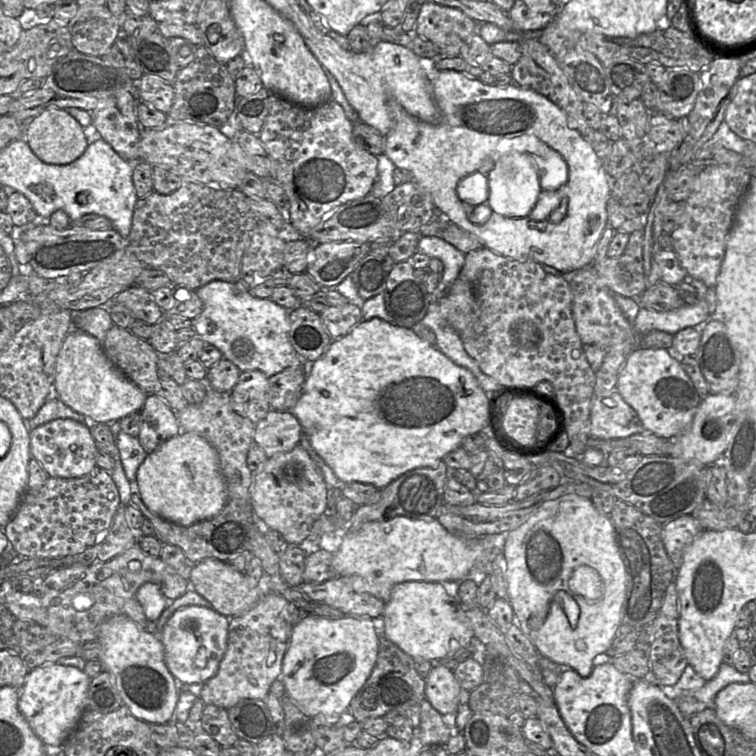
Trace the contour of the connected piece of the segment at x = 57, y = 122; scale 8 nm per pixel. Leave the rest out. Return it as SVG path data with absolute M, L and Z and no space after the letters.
M49 108L27 123L23 138L34 154L44 163L67 165L84 153L92 135L97 135L94 129L83 128L67 110Z

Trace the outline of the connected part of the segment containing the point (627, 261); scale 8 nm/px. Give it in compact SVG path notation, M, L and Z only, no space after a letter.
M643 231L630 234L624 253L617 258L605 257L592 266L612 294L637 298L646 290L643 268Z

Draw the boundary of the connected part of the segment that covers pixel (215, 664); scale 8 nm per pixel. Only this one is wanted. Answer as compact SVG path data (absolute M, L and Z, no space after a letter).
M189 605L176 610L162 631L168 670L181 687L198 688L218 671L227 649L229 618L212 608Z

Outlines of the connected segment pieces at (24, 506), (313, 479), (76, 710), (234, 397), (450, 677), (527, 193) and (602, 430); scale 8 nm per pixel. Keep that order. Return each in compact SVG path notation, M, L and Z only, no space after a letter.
M96 466L83 477L49 477L40 489L28 490L3 530L10 548L20 555L63 558L96 544L110 529L119 505L120 496L111 473Z
M300 445L291 451L269 457L261 470L256 470L250 485L250 498L256 520L280 532L287 544L300 545L313 523L327 507L327 485L316 463Z
M58 663L30 670L20 689L18 708L33 732L49 750L61 750L88 709L90 678L84 671Z
M259 370L241 372L239 379L230 392L231 405L236 413L249 418L254 424L263 419L271 410L268 400L268 377Z
M434 665L425 679L425 698L442 716L458 709L462 688L454 672Z
M510 152L500 157L486 176L487 199L484 201L492 212L507 218L524 218L535 206L541 191L537 164L526 154Z
M617 391L608 396L593 394L588 439L622 439L644 432L637 413Z

